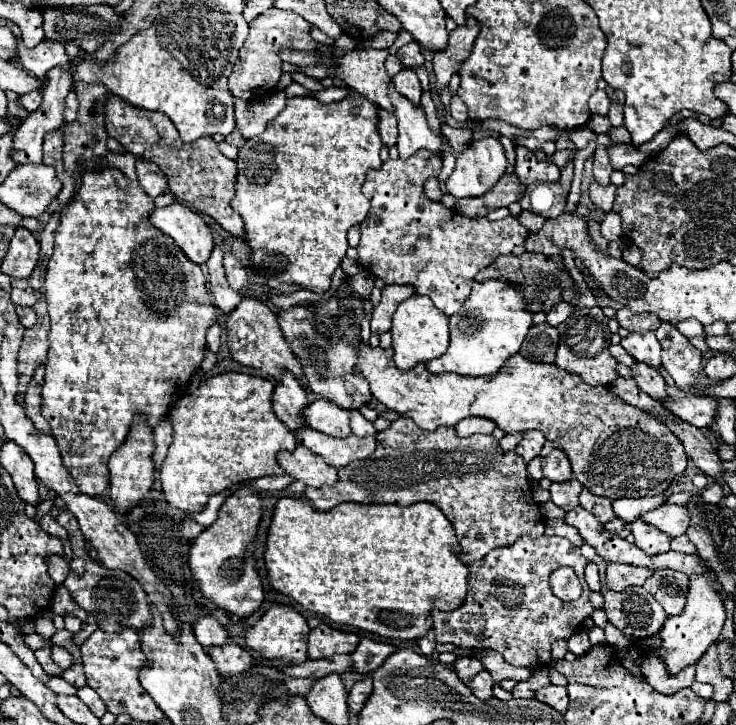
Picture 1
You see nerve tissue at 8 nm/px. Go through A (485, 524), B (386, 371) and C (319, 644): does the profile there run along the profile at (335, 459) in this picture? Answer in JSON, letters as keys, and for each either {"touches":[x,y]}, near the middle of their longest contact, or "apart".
{"A":{"touches":[373,451]},"B":"apart","C":"apart"}

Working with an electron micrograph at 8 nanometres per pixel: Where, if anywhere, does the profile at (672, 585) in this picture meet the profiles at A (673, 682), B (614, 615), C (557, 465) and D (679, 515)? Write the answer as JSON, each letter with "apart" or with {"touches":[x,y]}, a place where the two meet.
{"A":"apart","B":{"touches":[656,600]},"C":"apart","D":"apart"}

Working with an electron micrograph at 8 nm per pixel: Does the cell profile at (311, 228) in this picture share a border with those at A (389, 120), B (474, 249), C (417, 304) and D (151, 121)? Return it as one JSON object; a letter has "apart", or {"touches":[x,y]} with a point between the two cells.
{"A":{"touches":[377,127]},"B":{"touches":[365,195]},"C":"apart","D":{"touches":[233,197]}}

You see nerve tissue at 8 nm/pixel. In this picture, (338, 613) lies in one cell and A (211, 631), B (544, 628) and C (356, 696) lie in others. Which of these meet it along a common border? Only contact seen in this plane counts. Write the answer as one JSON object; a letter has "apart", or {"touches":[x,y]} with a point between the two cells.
{"A":"apart","B":{"touches":[454,608]},"C":"apart"}

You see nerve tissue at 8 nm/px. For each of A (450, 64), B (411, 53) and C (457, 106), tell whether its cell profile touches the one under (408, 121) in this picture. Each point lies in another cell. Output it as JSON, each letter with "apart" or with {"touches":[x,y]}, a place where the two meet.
{"A":"apart","B":"apart","C":"apart"}

